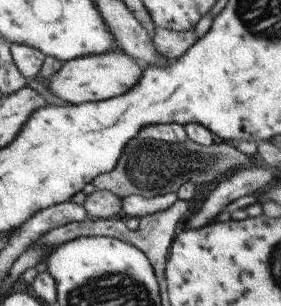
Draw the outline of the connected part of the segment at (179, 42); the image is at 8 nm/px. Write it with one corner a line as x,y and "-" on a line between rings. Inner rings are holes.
168,28
155,29
153,36
155,46
163,53
163,56
177,60
183,56
199,40
194,29
188,31
176,31

